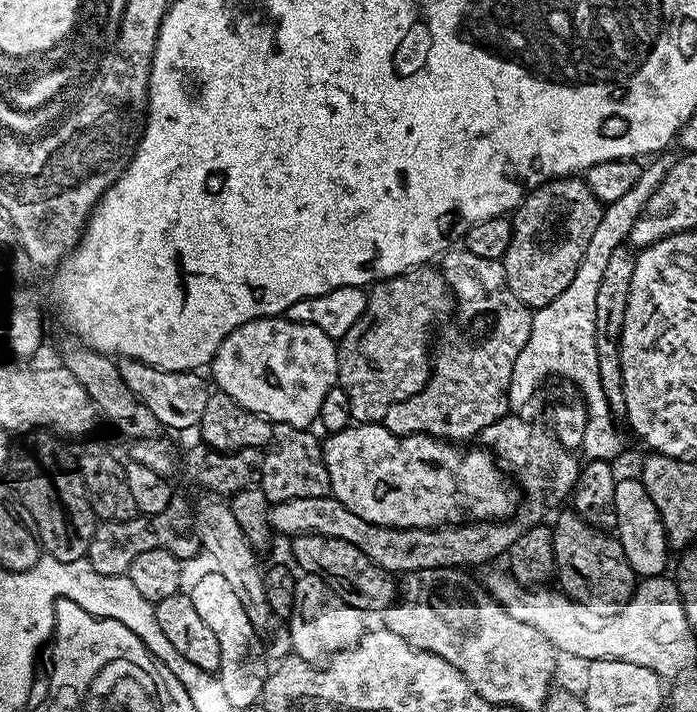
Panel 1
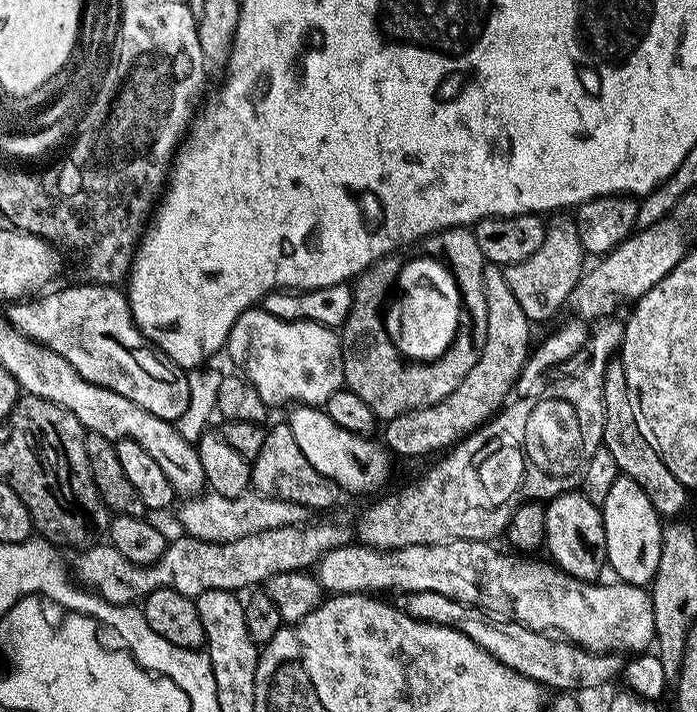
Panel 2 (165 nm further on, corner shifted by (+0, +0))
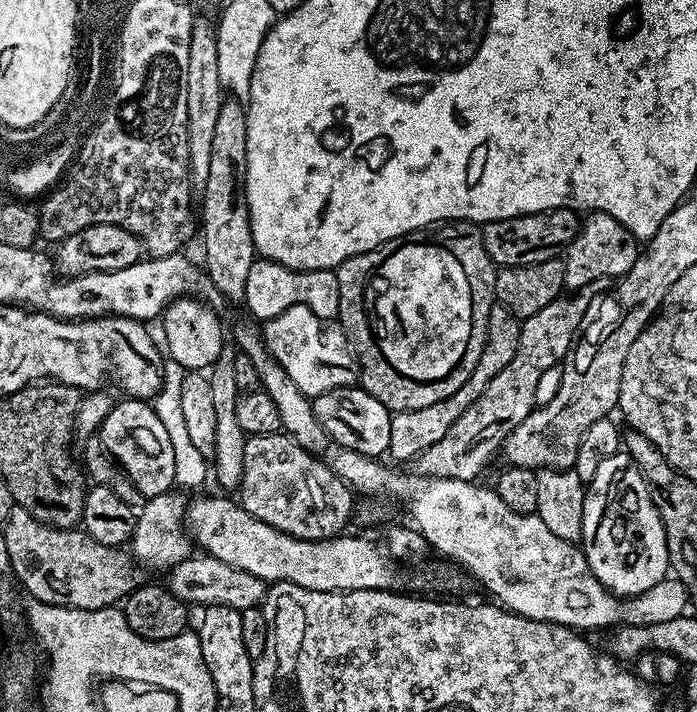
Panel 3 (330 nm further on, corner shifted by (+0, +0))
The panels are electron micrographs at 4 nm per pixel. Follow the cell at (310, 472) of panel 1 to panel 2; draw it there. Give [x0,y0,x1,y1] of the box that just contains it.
[252,422,342,510]

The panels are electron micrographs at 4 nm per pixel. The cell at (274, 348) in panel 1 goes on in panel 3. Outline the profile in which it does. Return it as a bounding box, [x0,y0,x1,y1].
[262,304,357,398]

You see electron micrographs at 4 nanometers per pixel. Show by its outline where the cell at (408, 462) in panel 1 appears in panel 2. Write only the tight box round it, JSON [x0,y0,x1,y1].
[286,404,393,493]

